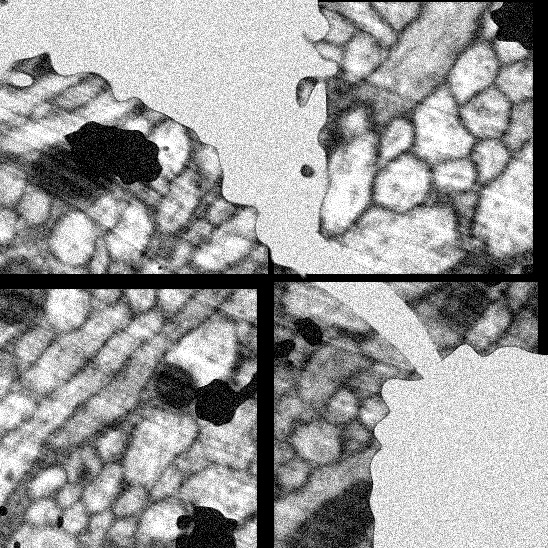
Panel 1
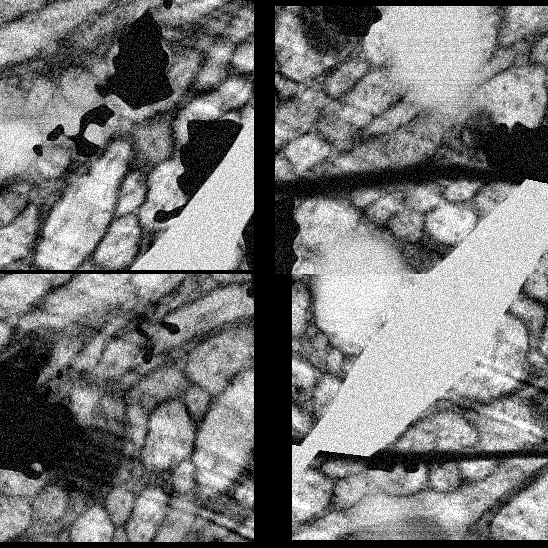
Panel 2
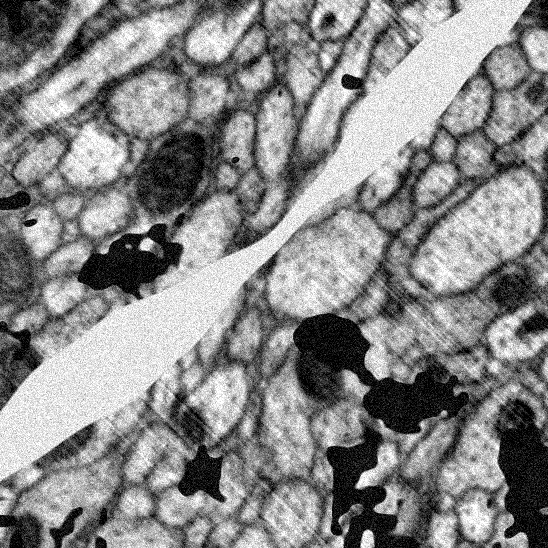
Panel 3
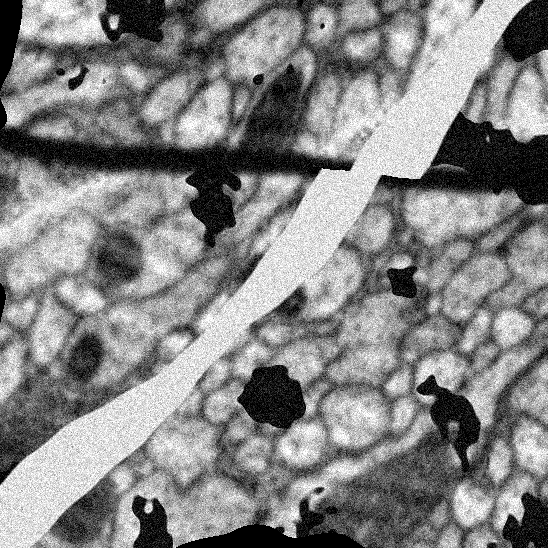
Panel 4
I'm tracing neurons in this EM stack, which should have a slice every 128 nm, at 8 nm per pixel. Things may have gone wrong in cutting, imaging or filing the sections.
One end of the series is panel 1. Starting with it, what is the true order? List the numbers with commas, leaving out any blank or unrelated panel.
1, 2, 4, 3

